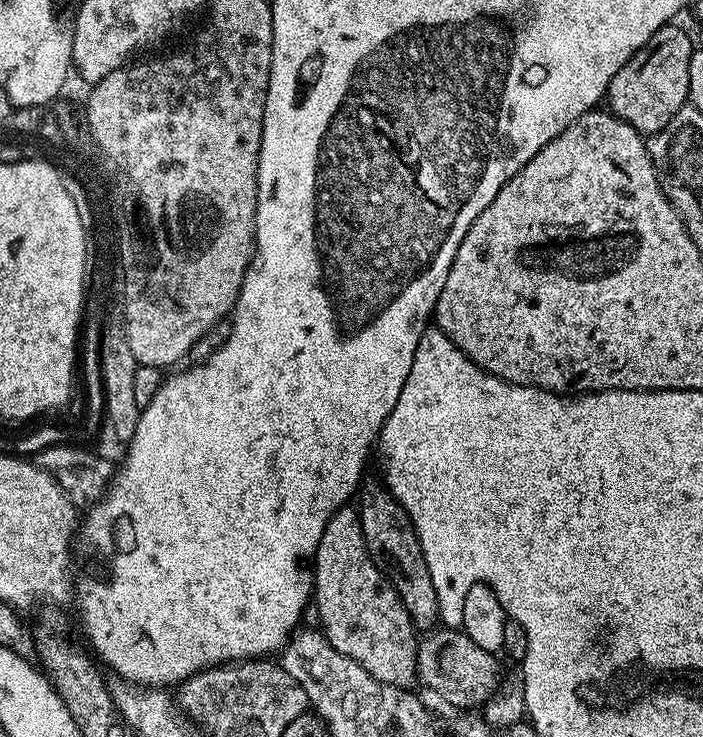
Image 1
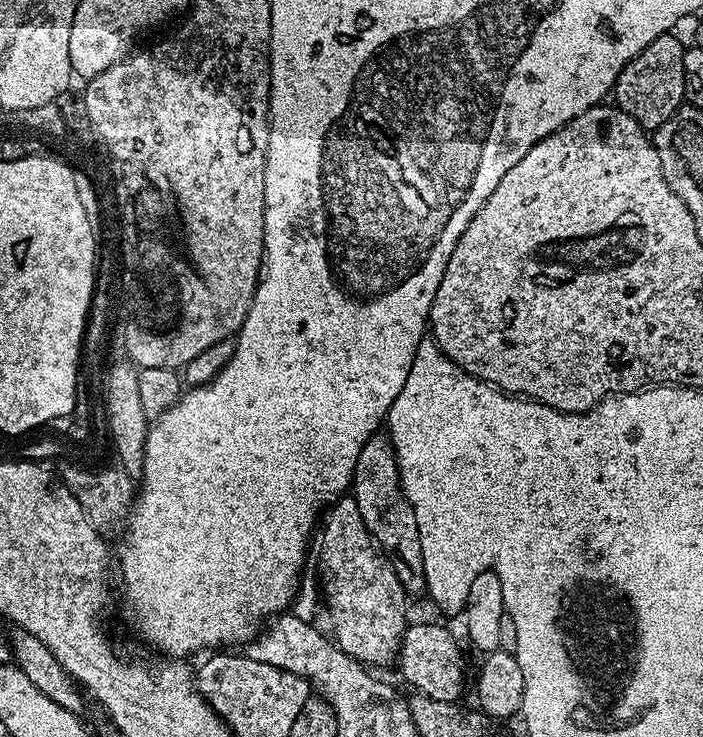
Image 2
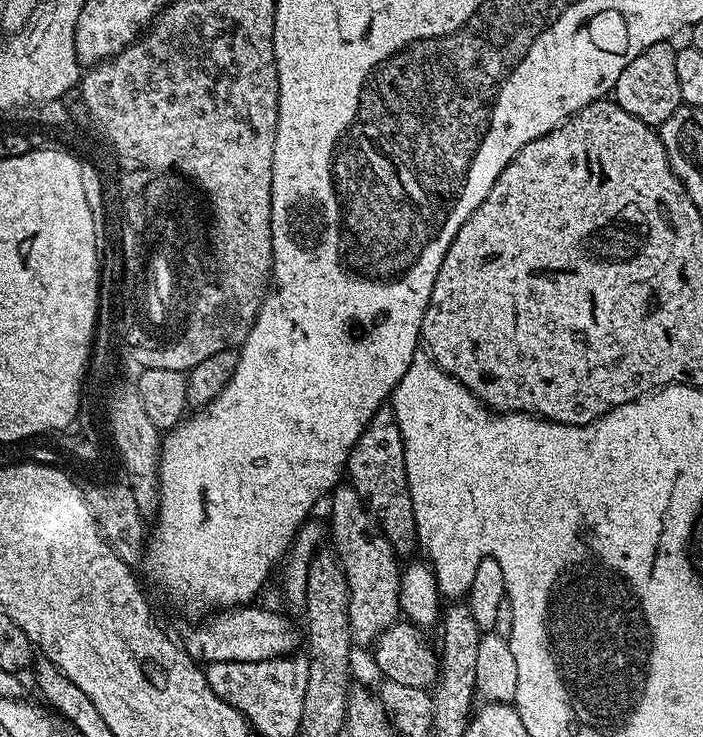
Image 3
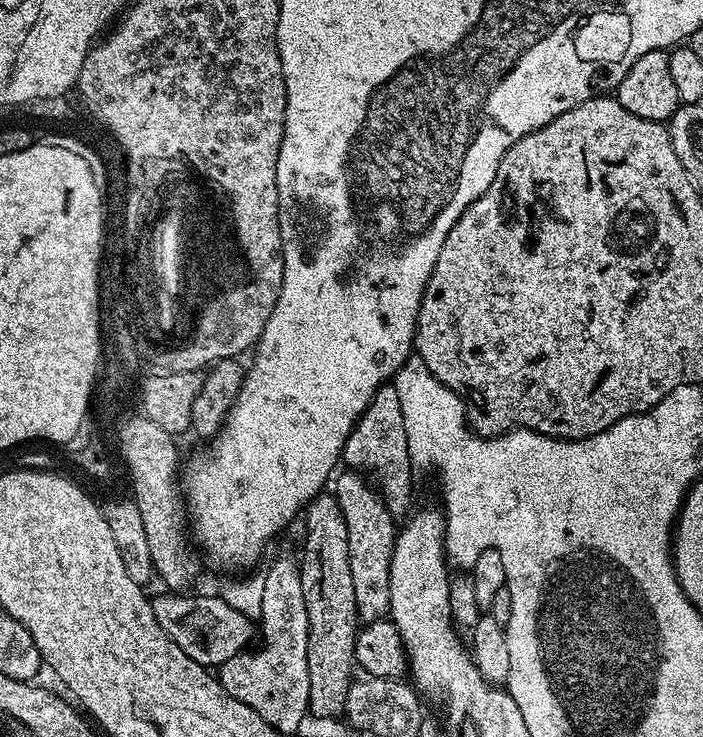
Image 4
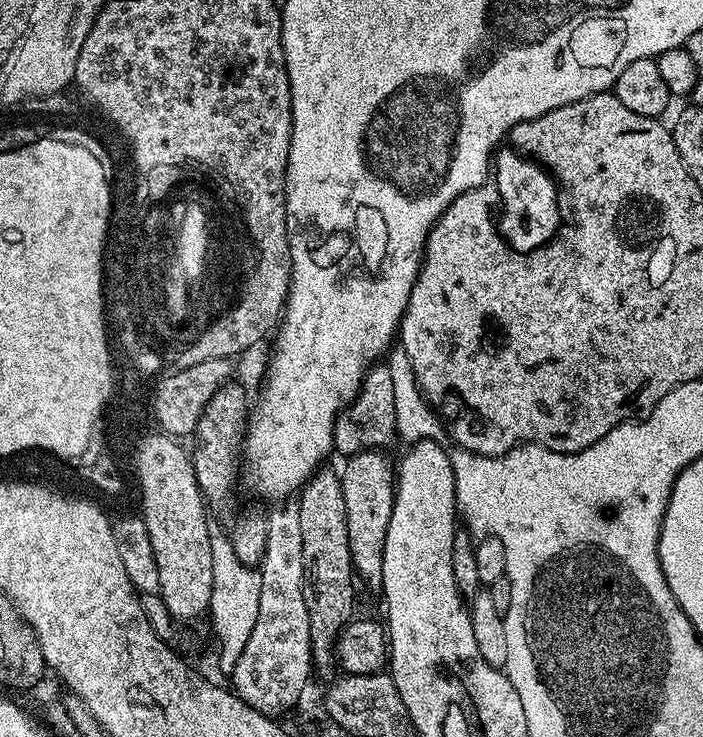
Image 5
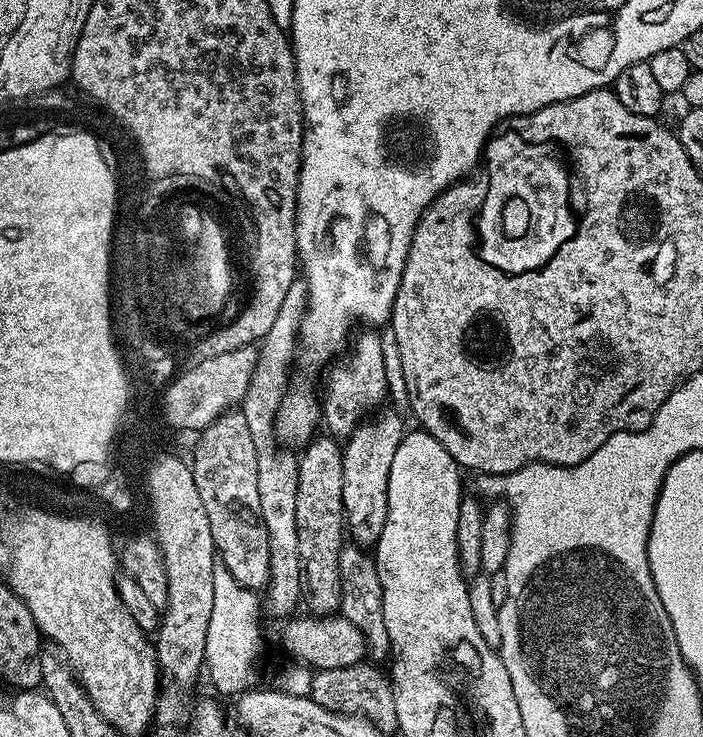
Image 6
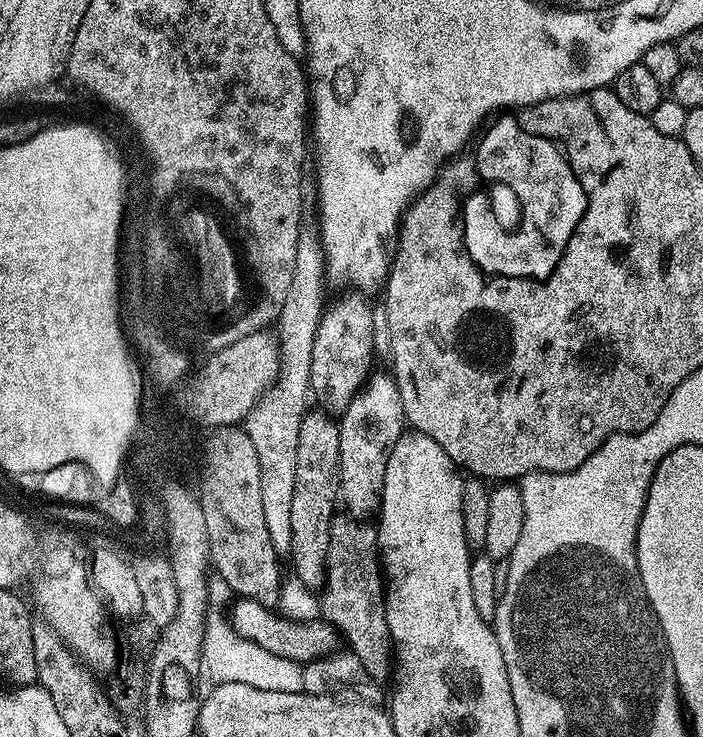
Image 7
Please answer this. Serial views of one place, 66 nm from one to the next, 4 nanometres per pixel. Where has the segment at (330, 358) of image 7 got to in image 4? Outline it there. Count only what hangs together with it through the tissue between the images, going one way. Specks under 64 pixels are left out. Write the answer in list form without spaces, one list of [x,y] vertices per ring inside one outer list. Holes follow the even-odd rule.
[[[395,383],[384,384],[374,394],[370,406],[366,406],[354,430],[350,430],[350,436],[346,438],[342,460],[351,471],[370,474],[376,491],[379,492],[386,510],[390,510],[393,518],[404,518],[409,515],[414,506],[412,505],[414,465],[410,458],[410,446],[406,442],[406,422],[402,419],[402,405]]]

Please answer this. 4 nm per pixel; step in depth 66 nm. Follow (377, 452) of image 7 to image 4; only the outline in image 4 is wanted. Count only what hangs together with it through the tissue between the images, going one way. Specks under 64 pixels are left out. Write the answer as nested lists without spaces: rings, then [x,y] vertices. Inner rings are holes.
[[[351,470],[342,472],[335,477],[337,480],[334,495],[342,510],[342,518],[346,522],[350,574],[354,577],[356,615],[364,622],[378,620],[388,616],[390,558],[394,550],[398,524],[390,514],[390,510],[386,510],[384,500],[370,483],[367,475]]]

